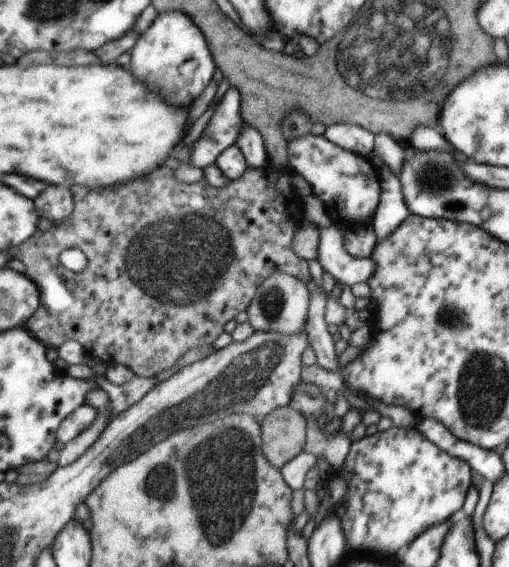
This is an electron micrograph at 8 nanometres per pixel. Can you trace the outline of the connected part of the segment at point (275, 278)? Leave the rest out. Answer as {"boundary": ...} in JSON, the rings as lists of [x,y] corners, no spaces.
{"boundary":[[[285,272],[270,273],[256,290],[251,305],[246,310],[247,321],[253,331],[281,332],[284,334],[296,334],[305,327],[307,317],[307,305],[310,299],[307,297],[307,287],[300,279]]]}

